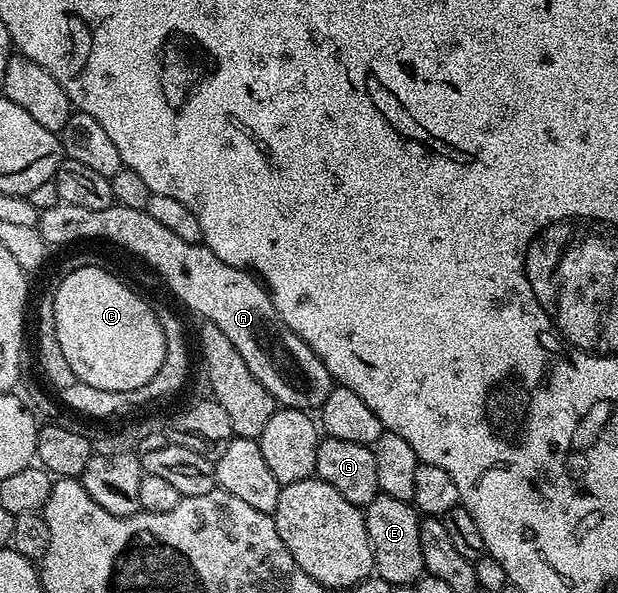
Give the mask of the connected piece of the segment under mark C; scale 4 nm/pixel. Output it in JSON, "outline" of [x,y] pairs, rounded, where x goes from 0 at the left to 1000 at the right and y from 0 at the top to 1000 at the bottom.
{"outline":[[[126,450],[113,457],[94,477],[84,499],[91,535],[91,575],[117,619],[125,644],[172,658],[214,658],[251,636],[269,599],[269,570],[259,543],[249,533],[249,519],[235,511],[204,477],[196,477],[178,457],[165,450]]]}

